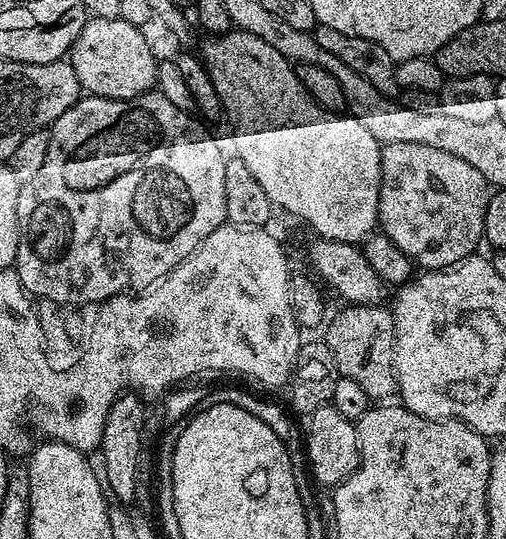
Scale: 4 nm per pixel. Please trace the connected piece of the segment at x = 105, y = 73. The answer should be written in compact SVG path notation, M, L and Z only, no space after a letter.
M120 17L86 20L71 50L73 70L86 94L107 99L131 99L154 88L159 61L153 58L153 49L141 33L144 32L138 26Z

